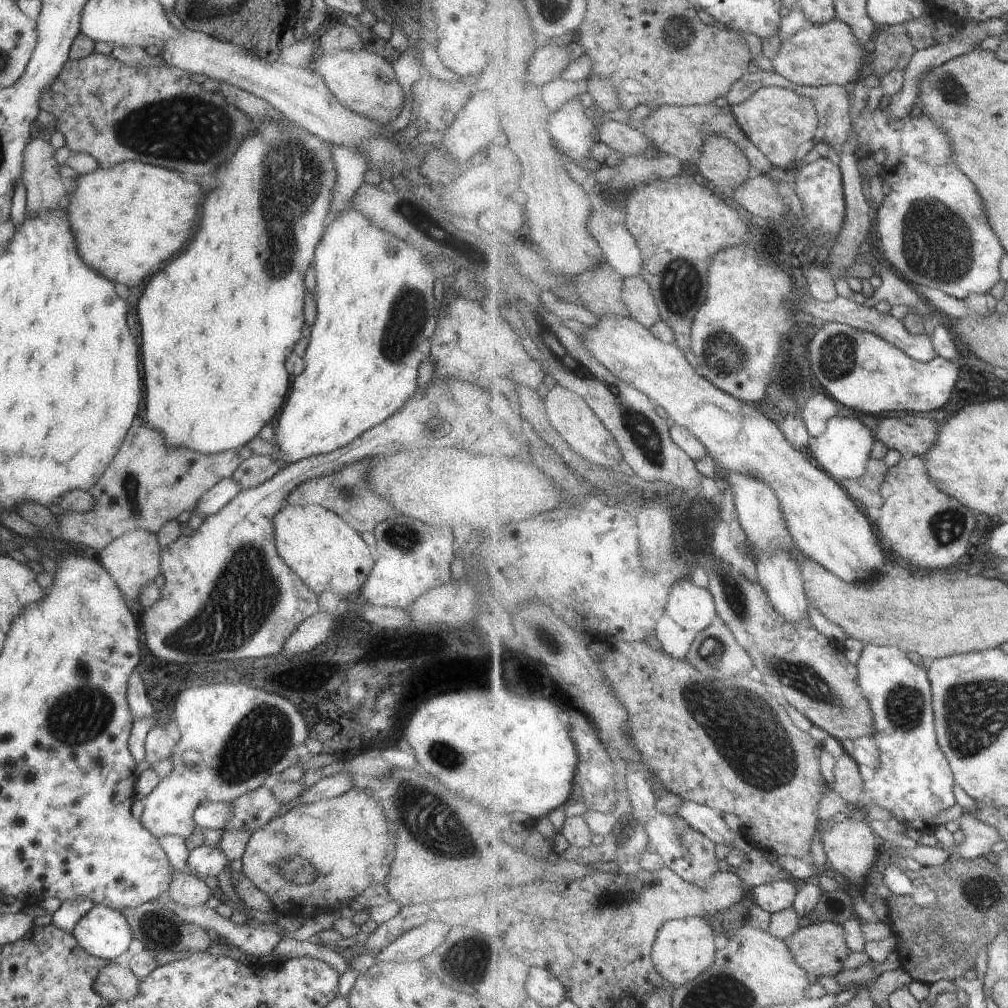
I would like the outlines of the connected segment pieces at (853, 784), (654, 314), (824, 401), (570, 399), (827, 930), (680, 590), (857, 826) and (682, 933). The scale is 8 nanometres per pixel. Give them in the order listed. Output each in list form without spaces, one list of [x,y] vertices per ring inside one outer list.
[[[845,753],[836,760],[833,772],[833,790],[839,794],[842,800],[857,806],[861,802],[864,791],[864,781],[859,772],[858,762],[853,756]]]
[[[635,275],[624,279],[623,300],[632,316],[648,329],[661,320],[652,288],[644,278]]]
[[[825,392],[813,396],[802,413],[810,438],[821,436],[828,427],[830,420],[839,414],[840,404],[832,399]]]
[[[555,386],[547,398],[545,398],[545,412],[551,420],[551,424],[557,428],[557,432],[565,438],[565,442],[583,458],[599,464],[599,466],[615,466],[617,460],[622,461],[621,451],[615,442],[611,432],[601,424],[601,420],[597,418],[597,414],[589,408],[589,404],[585,402],[585,398],[581,398],[579,394],[563,388],[563,386]]]
[[[830,921],[801,926],[790,938],[789,946],[813,976],[839,974],[851,952],[844,925]]]
[[[685,578],[670,592],[665,617],[685,630],[703,632],[718,617],[716,598],[704,587],[695,586]]]
[[[849,818],[836,823],[828,832],[822,832],[821,842],[827,856],[827,865],[854,883],[862,882],[869,874],[871,866],[880,857],[879,850],[882,848],[879,837],[873,832],[868,821]]]
[[[703,917],[675,919],[658,932],[652,957],[661,976],[675,988],[695,980],[716,963],[715,934]]]

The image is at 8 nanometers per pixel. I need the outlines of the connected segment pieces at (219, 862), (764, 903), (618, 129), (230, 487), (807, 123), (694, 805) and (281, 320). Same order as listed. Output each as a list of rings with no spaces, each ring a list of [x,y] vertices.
[[[203,843],[188,852],[186,868],[183,872],[197,877],[217,876],[219,870],[225,868],[227,864],[229,864],[228,858],[221,849],[218,850]]]
[[[793,880],[777,881],[753,888],[757,906],[772,915],[789,910],[795,906],[798,884]]]
[[[606,121],[597,127],[598,140],[607,147],[629,157],[653,151],[653,145],[638,129],[618,121]]]
[[[231,477],[219,479],[207,491],[203,491],[203,494],[197,499],[193,511],[203,514],[203,516],[209,516],[227,504],[239,491],[240,486],[236,480]]]
[[[773,85],[763,87],[751,94],[745,102],[731,106],[739,126],[753,144],[782,169],[790,168],[793,162],[801,162],[802,153],[814,143],[820,118],[815,103],[797,94],[794,90]]]
[[[683,799],[678,804],[675,814],[683,818],[687,824],[692,825],[694,829],[708,836],[715,844],[724,843],[739,847],[747,854],[755,848],[748,836],[743,836],[739,832],[731,832],[727,822],[723,820],[723,814],[706,804]]]
[[[265,119],[253,124],[255,130],[244,136],[245,140],[239,144],[235,154],[221,168],[217,168],[215,180],[219,180],[221,186],[215,186],[205,196],[201,204],[201,220],[199,220],[201,226],[197,228],[193,240],[175,260],[169,260],[163,270],[151,276],[135,306],[141,328],[141,366],[149,394],[147,422],[161,430],[164,443],[168,447],[185,447],[206,455],[227,449],[239,450],[261,430],[263,425],[270,422],[277,408],[283,404],[289,386],[289,373],[283,368],[283,362],[292,353],[297,340],[301,338],[301,326],[304,323],[303,298],[307,295],[303,282],[304,272],[312,264],[315,245],[328,222],[332,188],[336,182],[335,165],[328,143],[304,128],[298,127],[289,119]]]

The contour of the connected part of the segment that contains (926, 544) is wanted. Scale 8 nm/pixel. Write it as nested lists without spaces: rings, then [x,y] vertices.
[[[920,456],[902,457],[890,467],[888,477],[881,487],[885,504],[881,508],[880,517],[875,528],[881,532],[881,538],[887,542],[885,550],[898,562],[917,564],[921,568],[947,568],[959,562],[967,550],[971,534],[977,528],[977,516],[965,508],[961,502],[947,498],[933,482],[925,460]]]

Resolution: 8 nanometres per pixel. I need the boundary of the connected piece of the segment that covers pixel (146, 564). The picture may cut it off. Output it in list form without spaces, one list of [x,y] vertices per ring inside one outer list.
[[[133,529],[109,541],[97,551],[98,562],[113,579],[123,598],[135,602],[131,604],[130,609],[133,616],[139,616],[143,610],[136,600],[138,590],[145,583],[153,581],[153,578],[160,572],[160,549],[156,535],[143,529]]]

